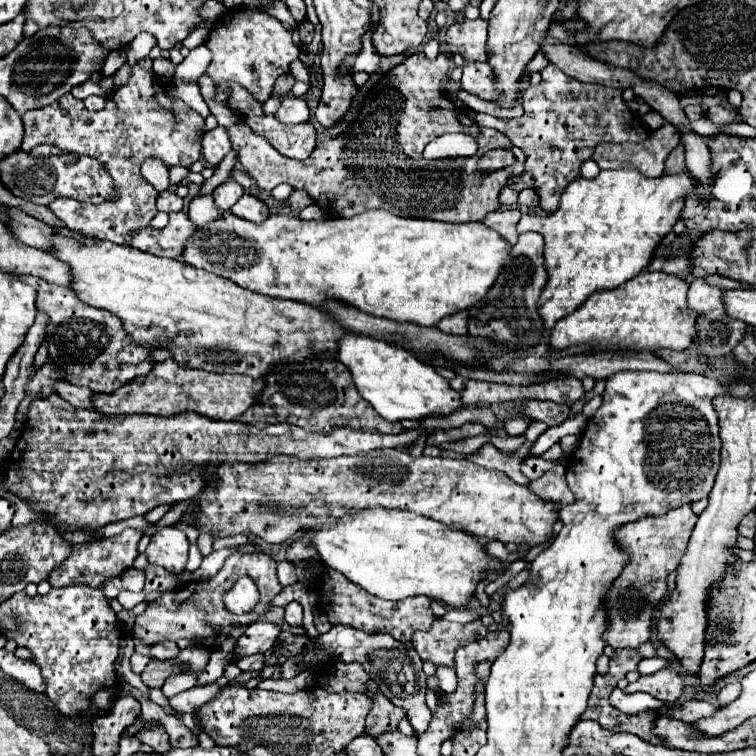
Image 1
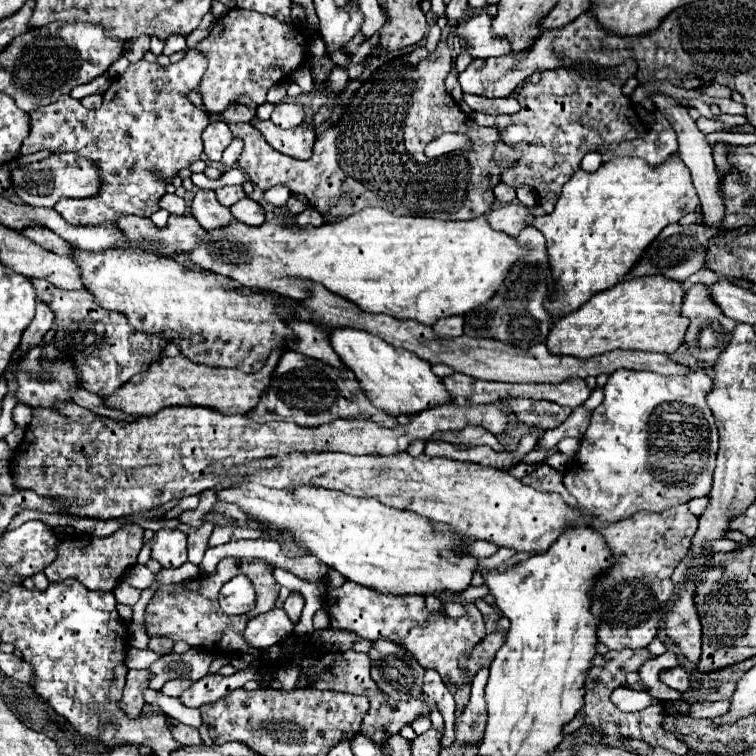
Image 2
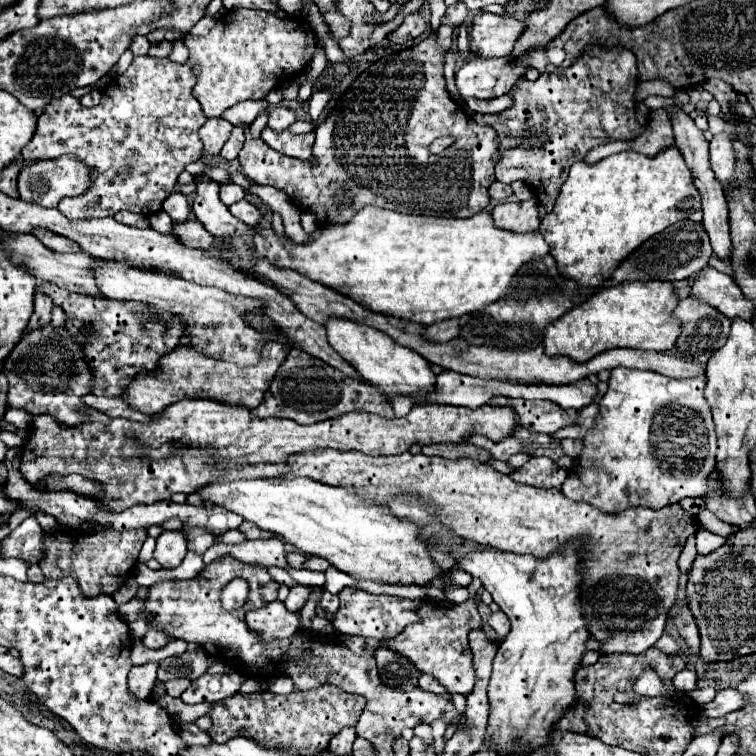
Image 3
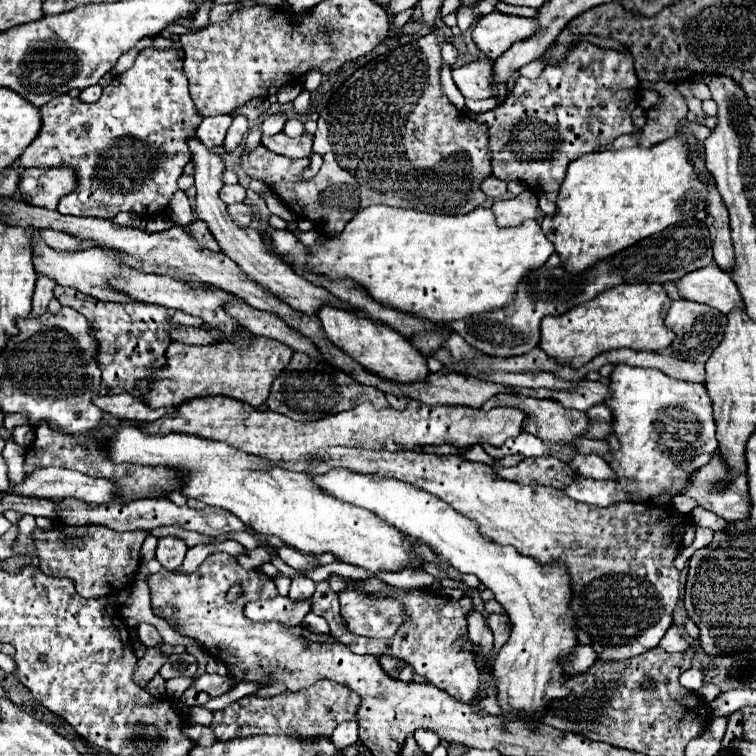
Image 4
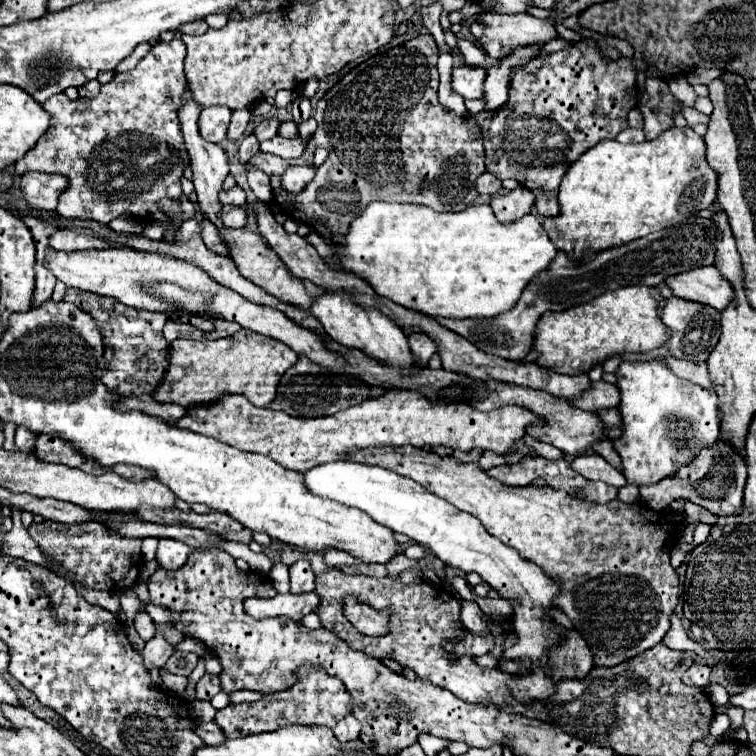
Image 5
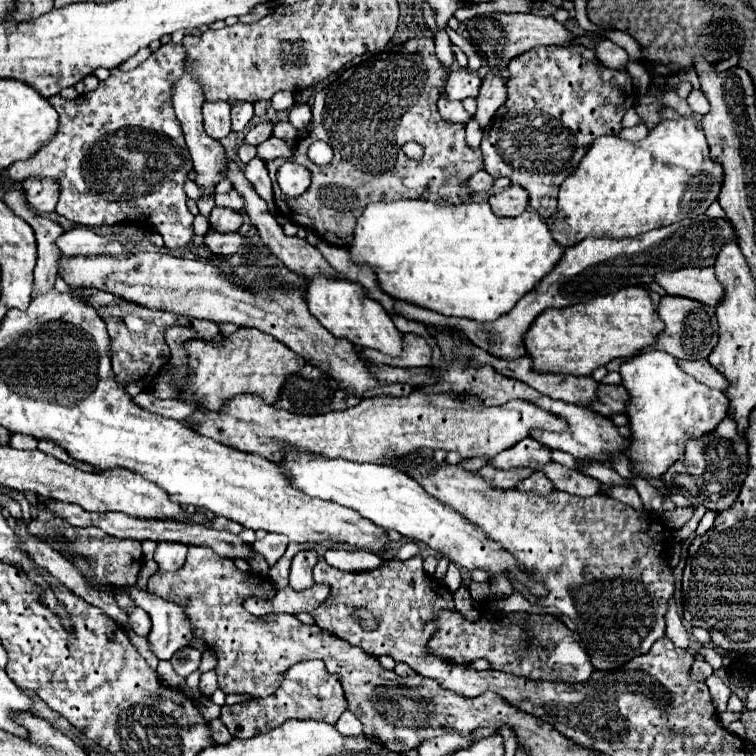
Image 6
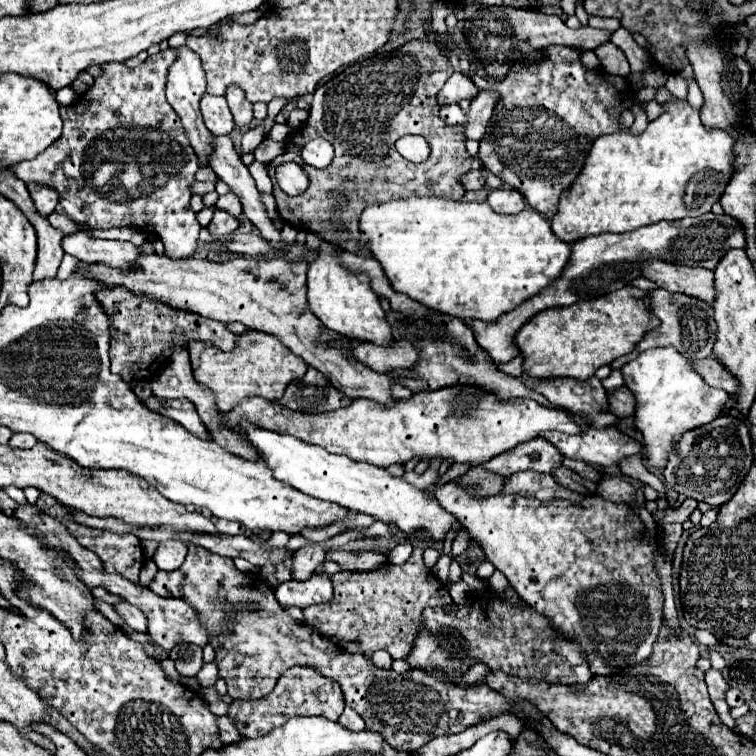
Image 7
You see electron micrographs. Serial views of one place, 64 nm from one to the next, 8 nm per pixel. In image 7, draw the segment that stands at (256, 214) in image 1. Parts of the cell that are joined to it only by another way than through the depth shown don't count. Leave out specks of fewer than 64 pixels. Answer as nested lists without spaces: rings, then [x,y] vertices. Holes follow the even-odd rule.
[[[216,208],[214,210],[214,218],[212,218],[210,226],[208,226],[208,232],[212,234],[212,238],[222,238],[226,234],[232,234],[238,226],[240,226],[238,218],[234,218],[232,214]]]

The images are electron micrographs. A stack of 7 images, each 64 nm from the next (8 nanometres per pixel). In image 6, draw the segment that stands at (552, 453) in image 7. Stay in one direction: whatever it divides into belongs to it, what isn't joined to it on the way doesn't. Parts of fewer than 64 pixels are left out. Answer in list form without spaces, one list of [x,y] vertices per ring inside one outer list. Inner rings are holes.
[[[532,438],[520,440],[516,446],[500,452],[490,460],[490,464],[496,468],[520,468],[520,466],[540,468],[540,464],[548,462],[550,462],[550,448]]]

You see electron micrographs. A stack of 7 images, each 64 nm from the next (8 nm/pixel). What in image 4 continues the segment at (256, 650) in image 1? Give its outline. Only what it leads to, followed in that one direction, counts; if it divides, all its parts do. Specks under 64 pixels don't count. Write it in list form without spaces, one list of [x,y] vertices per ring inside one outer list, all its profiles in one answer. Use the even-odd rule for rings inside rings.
[[[276,596],[268,600],[250,602],[244,608],[244,616],[250,618],[252,622],[278,622],[286,628],[292,628],[302,624],[304,616],[310,612],[310,606],[312,606],[310,600],[292,604],[290,598]]]

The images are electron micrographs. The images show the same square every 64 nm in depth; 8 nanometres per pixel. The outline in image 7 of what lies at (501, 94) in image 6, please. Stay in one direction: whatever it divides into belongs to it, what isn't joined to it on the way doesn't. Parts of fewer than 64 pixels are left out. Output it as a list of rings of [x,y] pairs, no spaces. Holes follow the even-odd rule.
[[[480,90],[478,96],[472,100],[470,112],[468,112],[468,122],[464,126],[464,134],[466,138],[472,140],[480,140],[486,132],[486,126],[490,122],[492,110],[500,100],[500,92],[496,90]]]

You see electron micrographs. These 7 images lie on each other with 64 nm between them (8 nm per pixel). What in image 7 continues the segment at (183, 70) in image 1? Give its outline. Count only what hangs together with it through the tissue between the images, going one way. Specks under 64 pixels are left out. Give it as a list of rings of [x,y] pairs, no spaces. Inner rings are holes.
[[[166,48],[148,56],[148,60],[136,68],[128,68],[124,64],[104,64],[103,74],[95,78],[94,84],[82,96],[78,96],[76,104],[60,106],[60,116],[64,120],[62,136],[34,160],[14,164],[12,174],[24,182],[56,188],[60,194],[56,210],[64,212],[70,220],[90,232],[114,226],[132,226],[160,236],[166,256],[188,258],[198,246],[200,232],[196,214],[190,210],[190,184],[194,182],[194,174],[200,166],[188,138],[184,136],[180,118],[164,94],[168,68],[174,60],[176,50]]]

